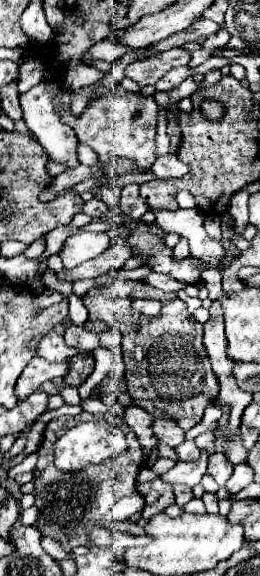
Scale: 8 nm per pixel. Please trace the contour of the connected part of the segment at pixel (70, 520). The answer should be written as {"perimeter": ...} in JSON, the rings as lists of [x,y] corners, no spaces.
{"perimeter":[[[70,417],[52,419],[44,429],[44,441],[38,449],[38,465],[36,473],[40,477],[34,477],[34,497],[38,507],[38,531],[42,537],[52,537],[60,541],[66,553],[72,553],[74,547],[86,545],[88,531],[94,527],[106,527],[104,523],[116,523],[126,521],[134,513],[140,513],[144,509],[142,495],[134,489],[136,483],[136,469],[140,465],[140,449],[138,439],[132,431],[128,431],[128,449],[116,457],[110,457],[102,465],[88,467],[88,471],[78,471],[72,475],[60,471],[54,467],[54,441],[60,437],[60,433],[68,431]]]}

